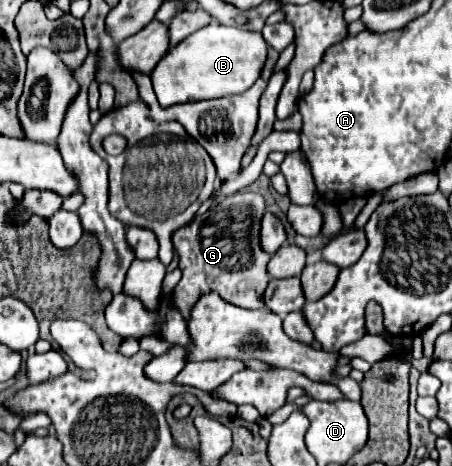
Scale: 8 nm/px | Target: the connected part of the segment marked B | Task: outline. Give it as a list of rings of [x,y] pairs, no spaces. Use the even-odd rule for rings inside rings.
[[[212,21],[210,25],[192,33],[164,55],[164,59],[150,75],[154,93],[162,107],[208,99],[206,95],[224,97],[244,93],[260,77],[262,67],[266,63],[266,53],[268,43],[264,41],[262,33],[226,27],[218,21]]]

